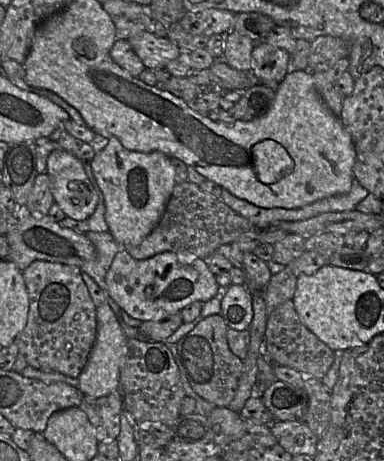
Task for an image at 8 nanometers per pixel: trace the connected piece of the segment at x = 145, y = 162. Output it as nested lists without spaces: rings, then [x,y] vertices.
[[[116,137],[107,138],[106,146],[97,152],[90,165],[105,200],[105,220],[110,234],[124,247],[138,246],[160,221],[176,185],[175,169],[170,157],[159,151],[149,153],[126,149]]]

